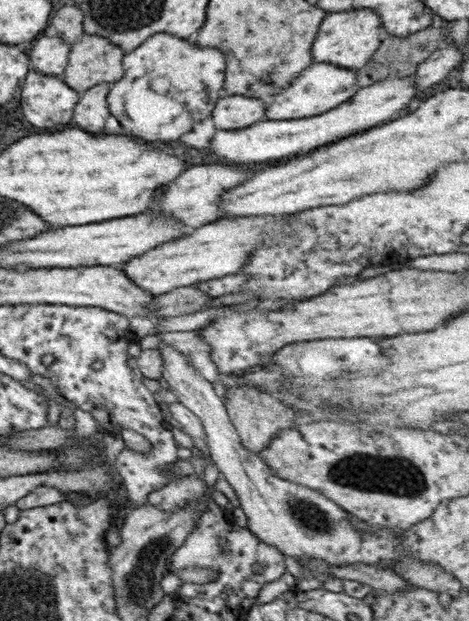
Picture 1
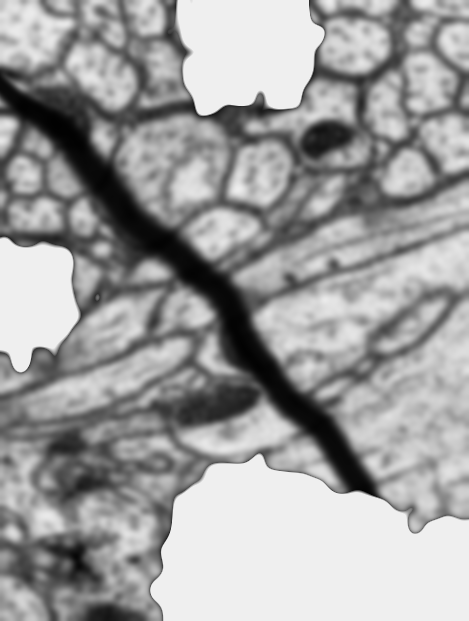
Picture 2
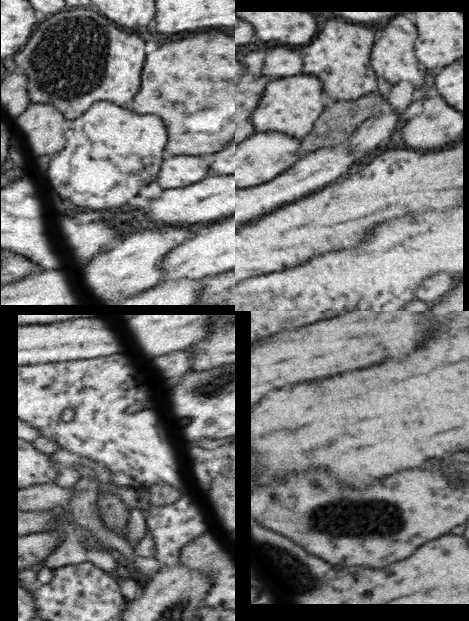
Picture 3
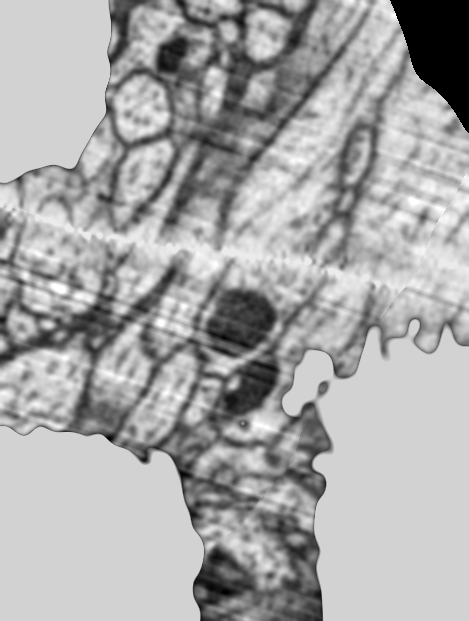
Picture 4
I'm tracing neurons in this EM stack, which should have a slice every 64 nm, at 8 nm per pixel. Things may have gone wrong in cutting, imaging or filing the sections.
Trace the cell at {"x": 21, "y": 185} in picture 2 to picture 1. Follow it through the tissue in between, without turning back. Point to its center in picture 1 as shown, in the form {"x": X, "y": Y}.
{"x": 50, "y": 56}

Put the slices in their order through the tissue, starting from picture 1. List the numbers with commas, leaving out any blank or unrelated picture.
1, 3, 4, 2

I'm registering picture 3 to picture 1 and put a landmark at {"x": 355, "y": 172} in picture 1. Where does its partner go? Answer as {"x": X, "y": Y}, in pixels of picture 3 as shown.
{"x": 308, "y": 237}

